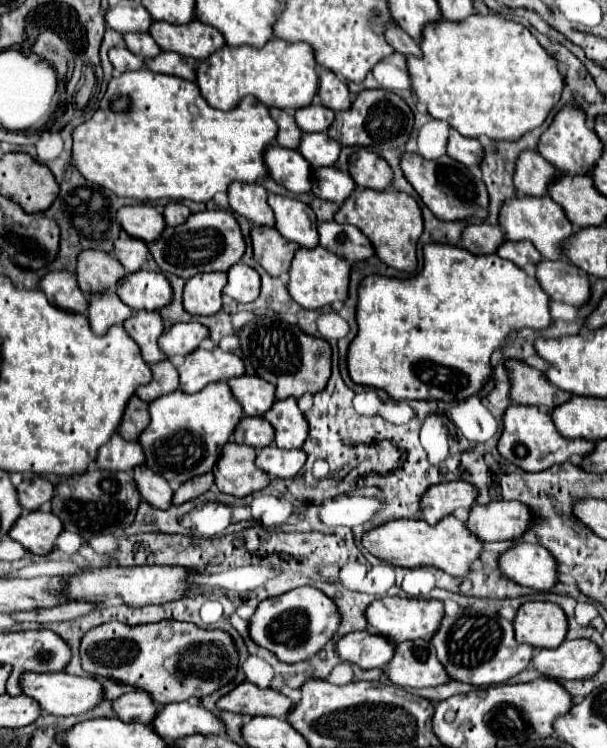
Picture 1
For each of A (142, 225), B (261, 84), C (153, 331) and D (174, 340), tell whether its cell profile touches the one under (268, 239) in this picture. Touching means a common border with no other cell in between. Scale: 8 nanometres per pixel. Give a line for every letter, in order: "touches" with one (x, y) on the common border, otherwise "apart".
A: apart
B: apart
C: apart
D: apart

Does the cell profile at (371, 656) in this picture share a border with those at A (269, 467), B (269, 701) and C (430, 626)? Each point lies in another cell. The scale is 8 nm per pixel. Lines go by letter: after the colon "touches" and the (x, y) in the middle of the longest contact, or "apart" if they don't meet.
A: apart
B: apart
C: touches (377, 633)

